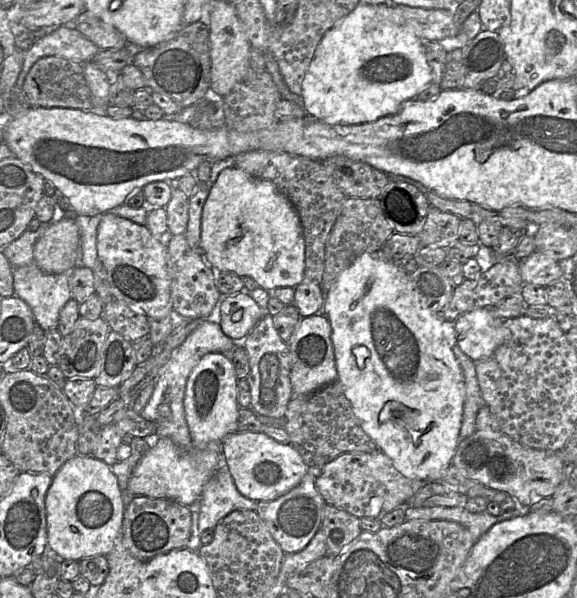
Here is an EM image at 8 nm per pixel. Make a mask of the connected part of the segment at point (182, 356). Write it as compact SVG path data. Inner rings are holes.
M213 316L213 318L204 319L183 343L172 351L171 358L160 371L151 398L140 413L143 419L155 423L157 438L169 438L176 446L187 452L196 449L191 440L183 404L188 377L204 355L228 354L238 344L223 333L218 320Z

